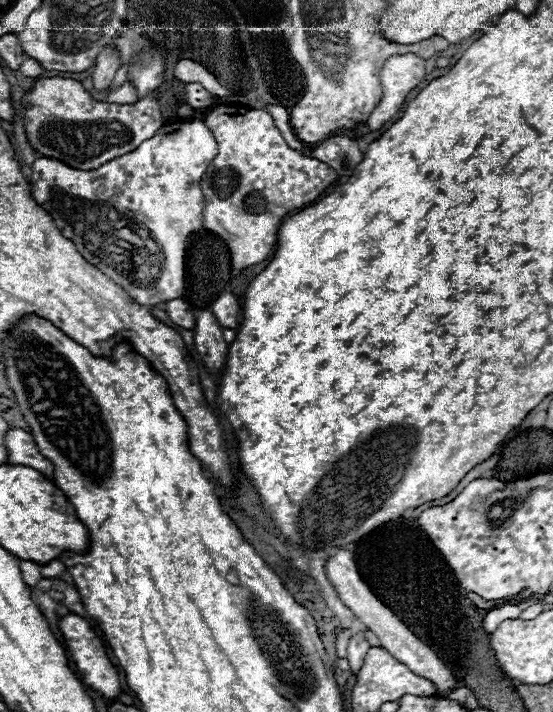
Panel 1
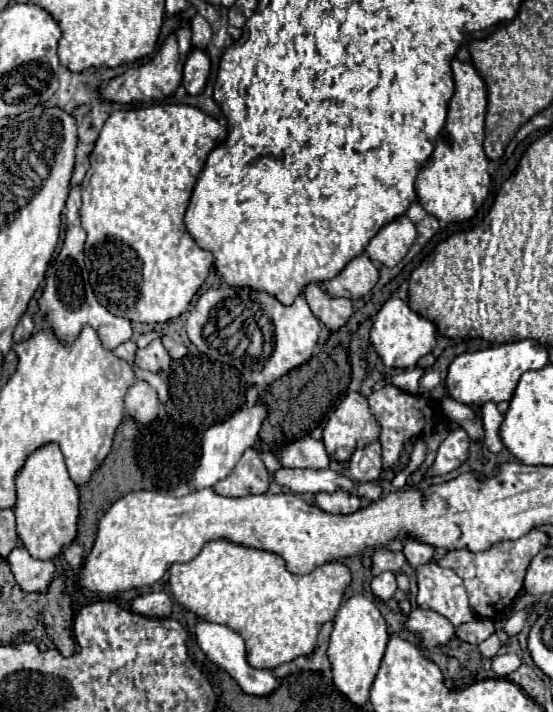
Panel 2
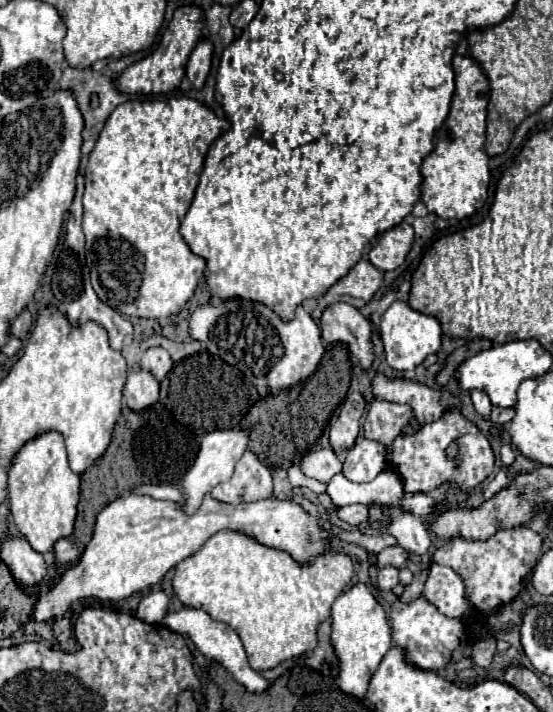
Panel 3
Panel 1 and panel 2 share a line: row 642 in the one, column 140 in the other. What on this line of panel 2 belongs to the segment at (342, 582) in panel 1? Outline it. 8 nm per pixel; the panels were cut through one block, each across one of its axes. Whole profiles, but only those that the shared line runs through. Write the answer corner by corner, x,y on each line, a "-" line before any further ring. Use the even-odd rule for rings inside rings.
138,380
126,392
126,414
138,424
150,424
158,416
158,396
156,390
148,384

